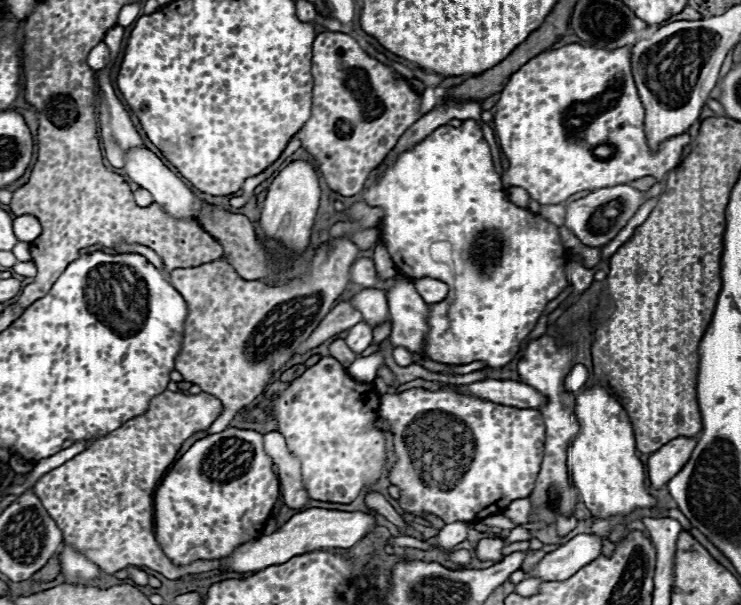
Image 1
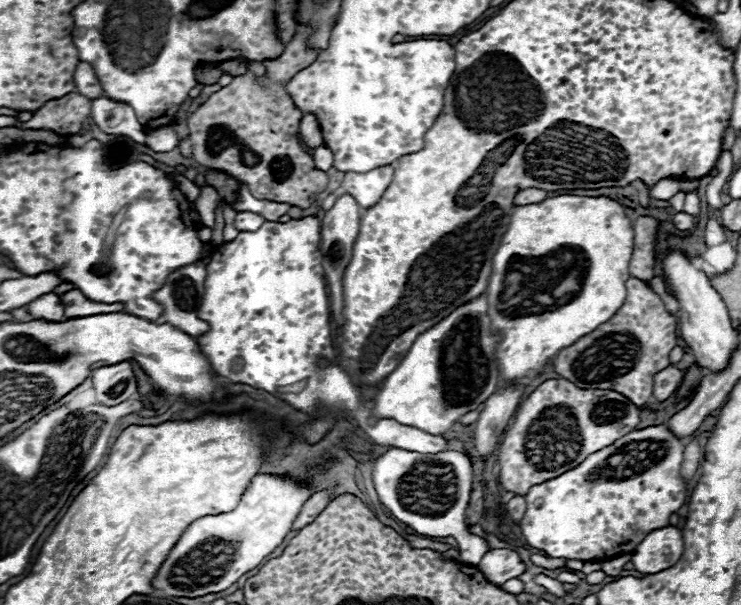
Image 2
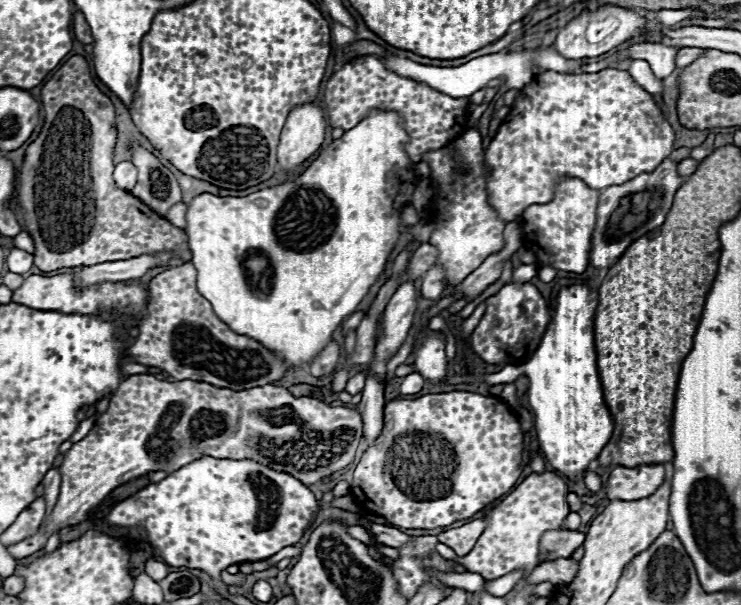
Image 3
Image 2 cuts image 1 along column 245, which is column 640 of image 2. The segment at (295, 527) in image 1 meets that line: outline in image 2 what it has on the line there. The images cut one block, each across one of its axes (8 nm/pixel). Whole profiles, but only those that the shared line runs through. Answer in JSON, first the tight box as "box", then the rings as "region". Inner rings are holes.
{"box":[632,526,682,574],"region":[[[674,526],[656,528],[634,550],[632,564],[642,574],[656,574],[670,568],[682,556],[682,532]]]}

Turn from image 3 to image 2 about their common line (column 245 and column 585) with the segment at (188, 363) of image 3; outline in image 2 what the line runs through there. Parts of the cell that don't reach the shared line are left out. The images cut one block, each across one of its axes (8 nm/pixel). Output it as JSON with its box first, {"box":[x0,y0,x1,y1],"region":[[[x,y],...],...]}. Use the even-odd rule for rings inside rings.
{"box":[552,276,676,408],"region":[[[630,276],[626,280],[626,302],[606,322],[600,324],[590,336],[576,340],[570,348],[558,352],[552,360],[554,372],[584,390],[614,390],[626,396],[632,404],[642,408],[654,390],[654,374],[670,366],[670,350],[676,346],[676,316],[672,316],[660,296],[652,288]]]}

